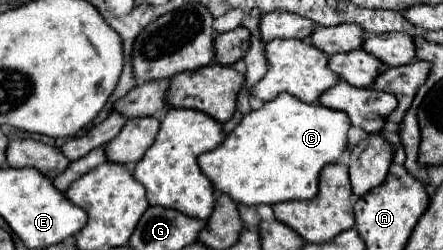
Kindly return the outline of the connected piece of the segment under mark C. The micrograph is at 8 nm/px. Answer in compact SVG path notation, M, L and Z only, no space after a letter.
M281 93L273 101L267 101L261 109L247 113L217 149L199 155L199 167L213 181L217 191L229 193L231 199L241 205L275 205L293 199L313 199L319 193L319 173L323 167L337 163L347 151L349 127L351 123L347 121L347 113L327 109L319 103L305 103L289 93Z

